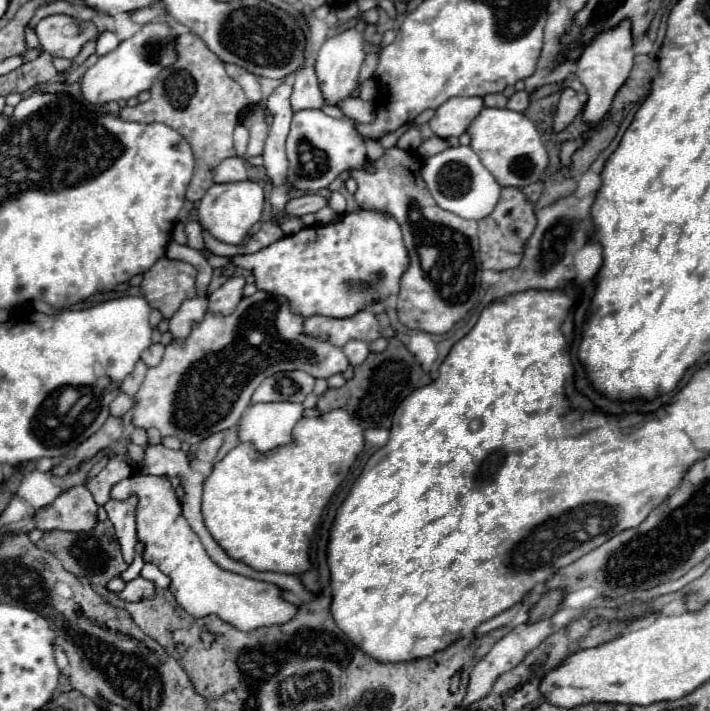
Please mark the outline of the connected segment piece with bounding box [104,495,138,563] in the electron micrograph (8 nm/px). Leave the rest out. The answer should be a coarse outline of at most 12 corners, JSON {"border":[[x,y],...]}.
{"border":[[138,497],[104,507],[120,539],[124,561],[132,563]]}

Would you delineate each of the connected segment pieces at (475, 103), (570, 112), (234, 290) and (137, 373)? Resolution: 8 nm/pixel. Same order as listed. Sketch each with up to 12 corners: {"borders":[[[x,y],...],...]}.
{"borders":[[[452,97],[436,109],[430,129],[458,137],[482,109],[480,97]],[[562,89],[554,131],[566,129],[580,111],[578,95]],[[230,277],[208,295],[208,311],[230,315],[242,299],[244,277]],[[138,361],[124,381],[120,391],[134,395],[140,387],[146,367]]]}

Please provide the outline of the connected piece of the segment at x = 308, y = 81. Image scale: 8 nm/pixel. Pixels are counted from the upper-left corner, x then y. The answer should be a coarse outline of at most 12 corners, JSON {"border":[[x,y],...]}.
{"border":[[314,65],[296,73],[292,109],[320,109],[324,97]]}

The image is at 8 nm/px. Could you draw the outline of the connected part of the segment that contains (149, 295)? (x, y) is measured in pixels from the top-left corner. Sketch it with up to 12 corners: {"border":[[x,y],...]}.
{"border":[[162,257],[144,273],[140,291],[170,319],[196,297],[196,269]]}

